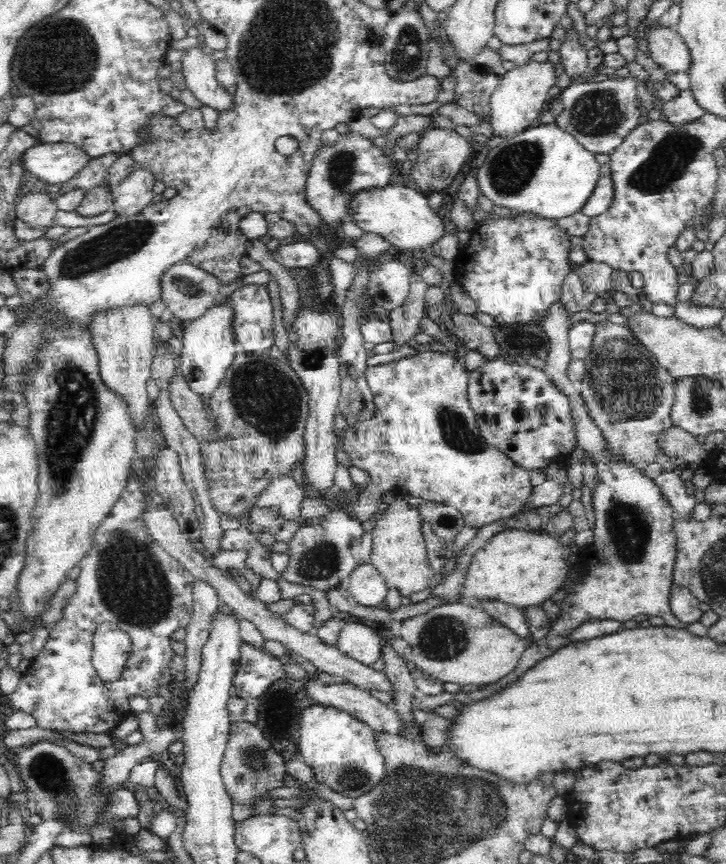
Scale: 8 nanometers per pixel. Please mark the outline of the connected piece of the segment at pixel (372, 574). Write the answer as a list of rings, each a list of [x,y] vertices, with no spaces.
[[[358,564],[346,582],[350,596],[362,606],[376,607],[389,591],[384,577],[372,564]]]

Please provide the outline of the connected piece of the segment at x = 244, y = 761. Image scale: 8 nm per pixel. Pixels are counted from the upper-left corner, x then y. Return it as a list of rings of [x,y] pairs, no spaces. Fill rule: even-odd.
[[[242,718],[233,719],[231,723],[230,734],[228,740],[226,740],[226,748],[224,750],[224,756],[221,760],[221,777],[224,781],[224,790],[228,793],[228,798],[232,801],[232,805],[238,806],[250,806],[252,808],[251,816],[264,816],[270,814],[276,814],[278,810],[282,810],[281,807],[274,804],[274,798],[270,798],[270,790],[276,790],[276,788],[284,788],[288,782],[286,778],[288,776],[292,778],[290,772],[288,772],[288,764],[286,760],[282,758],[280,752],[276,752],[270,744],[270,740],[264,736],[264,732],[260,728],[256,728],[257,725],[246,722]]]

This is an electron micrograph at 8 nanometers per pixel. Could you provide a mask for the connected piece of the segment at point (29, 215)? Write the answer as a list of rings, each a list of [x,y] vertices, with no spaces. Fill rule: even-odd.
[[[30,190],[14,202],[17,218],[30,227],[52,227],[53,218],[58,211],[56,203],[50,201],[50,195],[42,190]]]

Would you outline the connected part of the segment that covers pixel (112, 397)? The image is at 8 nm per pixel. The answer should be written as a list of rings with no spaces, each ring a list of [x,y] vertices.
[[[32,269],[16,271],[13,276],[14,283],[16,285],[16,295],[20,296],[21,302],[16,306],[14,310],[14,315],[16,315],[16,324],[14,324],[15,329],[27,329],[28,327],[36,327],[36,333],[40,340],[38,342],[32,342],[30,346],[30,354],[28,358],[22,362],[22,372],[20,372],[20,391],[24,395],[24,400],[26,400],[26,406],[28,407],[28,424],[30,434],[35,440],[35,445],[37,446],[38,460],[39,460],[39,474],[38,474],[38,499],[34,511],[31,515],[32,529],[30,532],[30,538],[28,538],[27,548],[28,556],[26,556],[26,566],[24,570],[20,573],[17,589],[19,590],[20,598],[22,599],[23,613],[27,615],[27,618],[37,617],[41,613],[46,611],[48,608],[48,596],[53,596],[60,584],[66,580],[66,573],[73,567],[79,564],[80,560],[86,557],[88,551],[92,547],[92,539],[96,530],[100,527],[100,524],[108,518],[109,513],[112,508],[118,502],[119,497],[126,490],[128,482],[130,482],[130,477],[133,474],[132,470],[132,458],[136,456],[136,425],[134,419],[131,416],[130,405],[128,399],[125,397],[123,392],[114,392],[113,388],[110,388],[103,379],[101,375],[101,362],[99,355],[99,348],[95,343],[95,336],[89,327],[88,322],[81,322],[79,318],[74,318],[71,312],[67,310],[59,310],[55,308],[57,302],[55,302],[54,292],[54,280],[51,280],[51,276],[47,276],[44,269]]]

